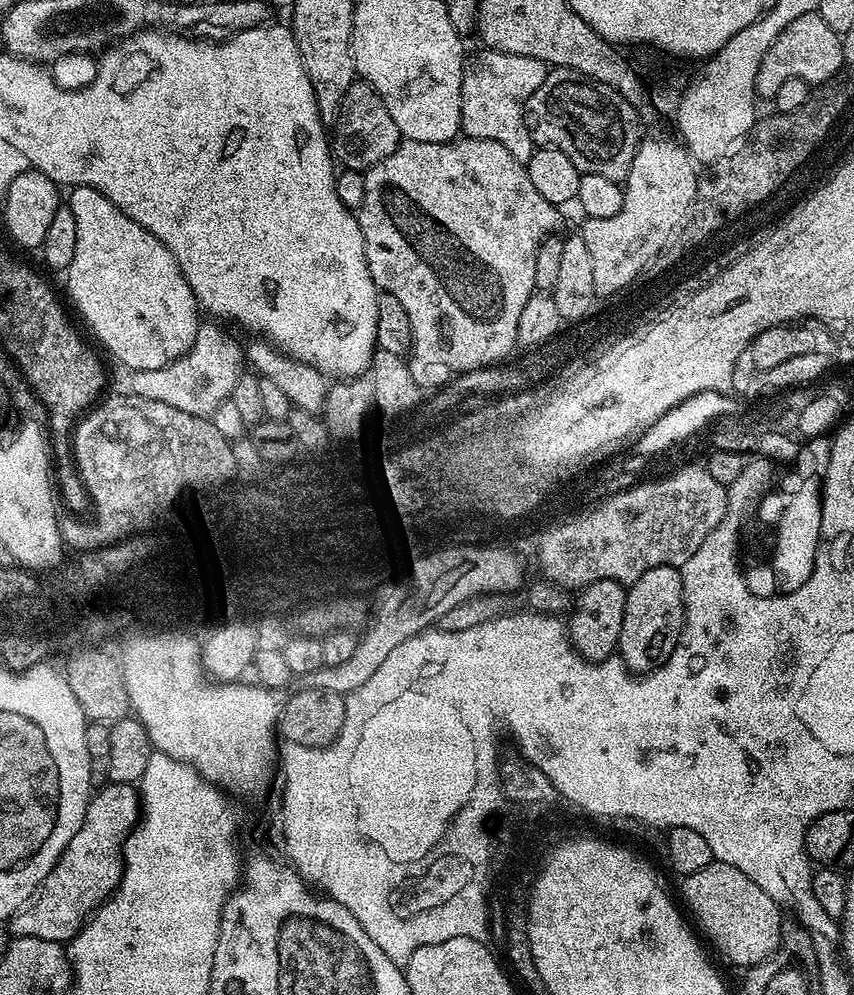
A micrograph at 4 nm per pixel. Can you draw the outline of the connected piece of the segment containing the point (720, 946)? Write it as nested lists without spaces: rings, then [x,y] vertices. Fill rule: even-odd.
[[[713,862],[707,864],[702,870],[698,870],[698,874],[683,877],[682,884],[684,884],[684,900],[688,903],[689,910],[696,915],[697,922],[704,927],[705,934],[712,939],[713,946],[730,963],[748,970],[768,959],[779,948],[782,927],[781,905],[776,904],[774,898],[770,898],[770,894],[766,894],[766,890],[758,886],[758,882],[742,874],[742,870],[734,870],[734,866]]]

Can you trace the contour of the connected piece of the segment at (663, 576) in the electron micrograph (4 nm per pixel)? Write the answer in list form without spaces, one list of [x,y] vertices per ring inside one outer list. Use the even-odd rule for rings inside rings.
[[[654,566],[654,570],[646,570],[642,578],[627,585],[626,591],[628,597],[622,614],[622,634],[618,645],[618,656],[624,661],[629,673],[647,674],[662,667],[670,658],[670,654],[674,654],[674,646],[680,640],[680,631],[684,628],[684,591],[680,568]]]

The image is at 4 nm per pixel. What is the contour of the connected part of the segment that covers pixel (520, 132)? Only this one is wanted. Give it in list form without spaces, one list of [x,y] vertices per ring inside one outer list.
[[[495,50],[483,51],[478,53],[473,60],[471,57],[464,65],[462,118],[460,119],[463,135],[474,140],[498,142],[502,146],[506,146],[506,150],[510,150],[510,154],[514,154],[514,158],[527,162],[532,156],[534,145],[532,135],[528,133],[528,123],[524,120],[524,103],[530,98],[530,94],[534,94],[534,90],[538,90],[538,86],[542,86],[542,82],[548,77],[549,65],[543,64],[538,58],[530,58],[529,56],[519,56],[518,54]]]

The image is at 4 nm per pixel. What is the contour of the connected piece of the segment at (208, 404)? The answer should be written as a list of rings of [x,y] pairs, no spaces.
[[[204,322],[195,336],[194,346],[186,355],[158,370],[135,371],[131,391],[144,398],[165,402],[192,415],[211,417],[232,393],[244,367],[244,352],[239,344],[214,322]]]

